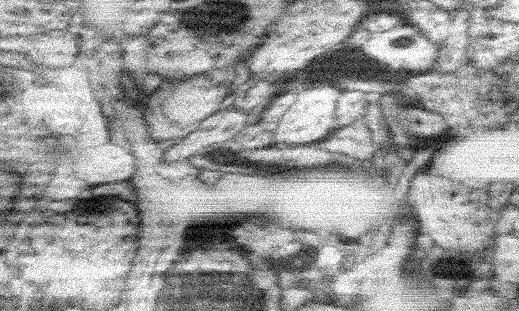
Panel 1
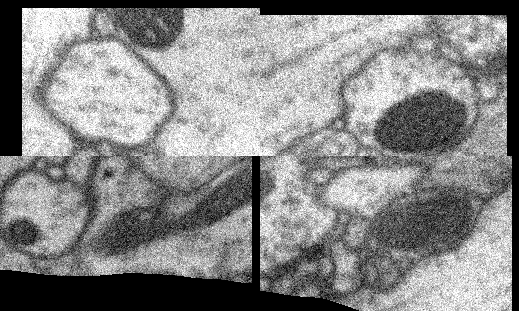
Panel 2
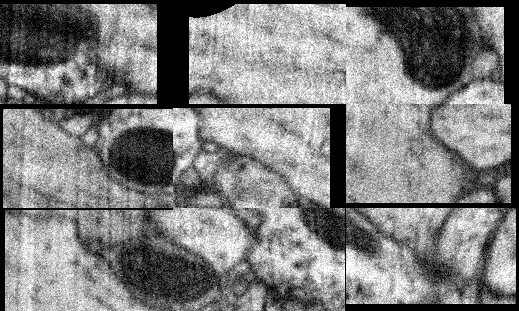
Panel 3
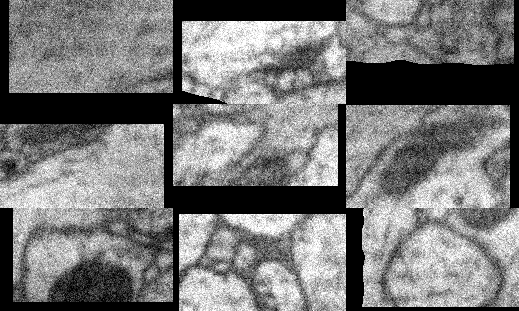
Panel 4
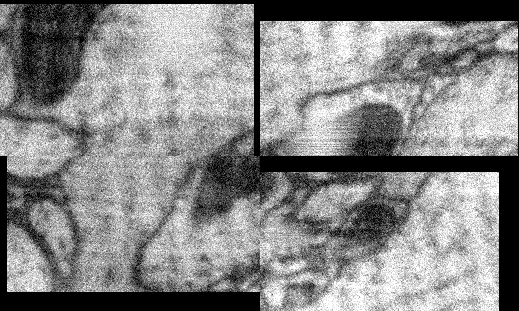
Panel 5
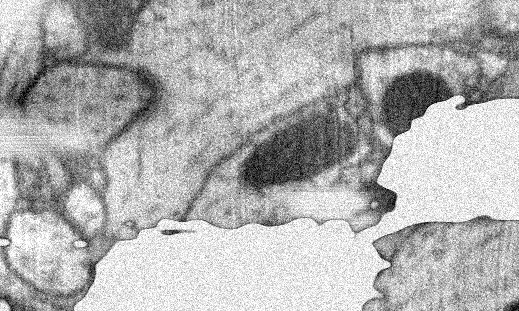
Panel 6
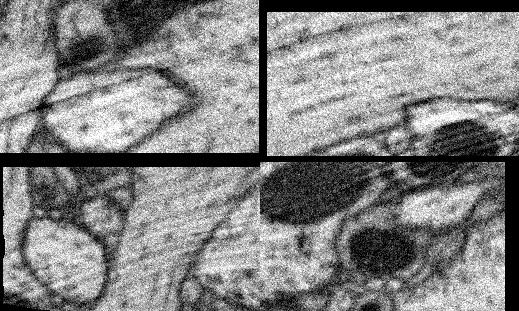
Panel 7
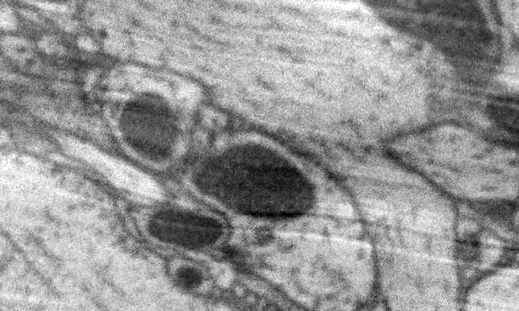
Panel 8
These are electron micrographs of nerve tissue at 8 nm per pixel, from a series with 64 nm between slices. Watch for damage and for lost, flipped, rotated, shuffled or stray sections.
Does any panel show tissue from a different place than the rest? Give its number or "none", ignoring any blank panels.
1

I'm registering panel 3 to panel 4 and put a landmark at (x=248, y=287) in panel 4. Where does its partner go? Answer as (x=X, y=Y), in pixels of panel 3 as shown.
(x=505, y=217)

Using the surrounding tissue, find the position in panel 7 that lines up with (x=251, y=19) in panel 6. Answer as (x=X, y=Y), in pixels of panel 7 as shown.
(x=298, y=53)

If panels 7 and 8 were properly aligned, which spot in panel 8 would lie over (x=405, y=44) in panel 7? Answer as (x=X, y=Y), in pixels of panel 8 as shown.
(x=224, y=31)

